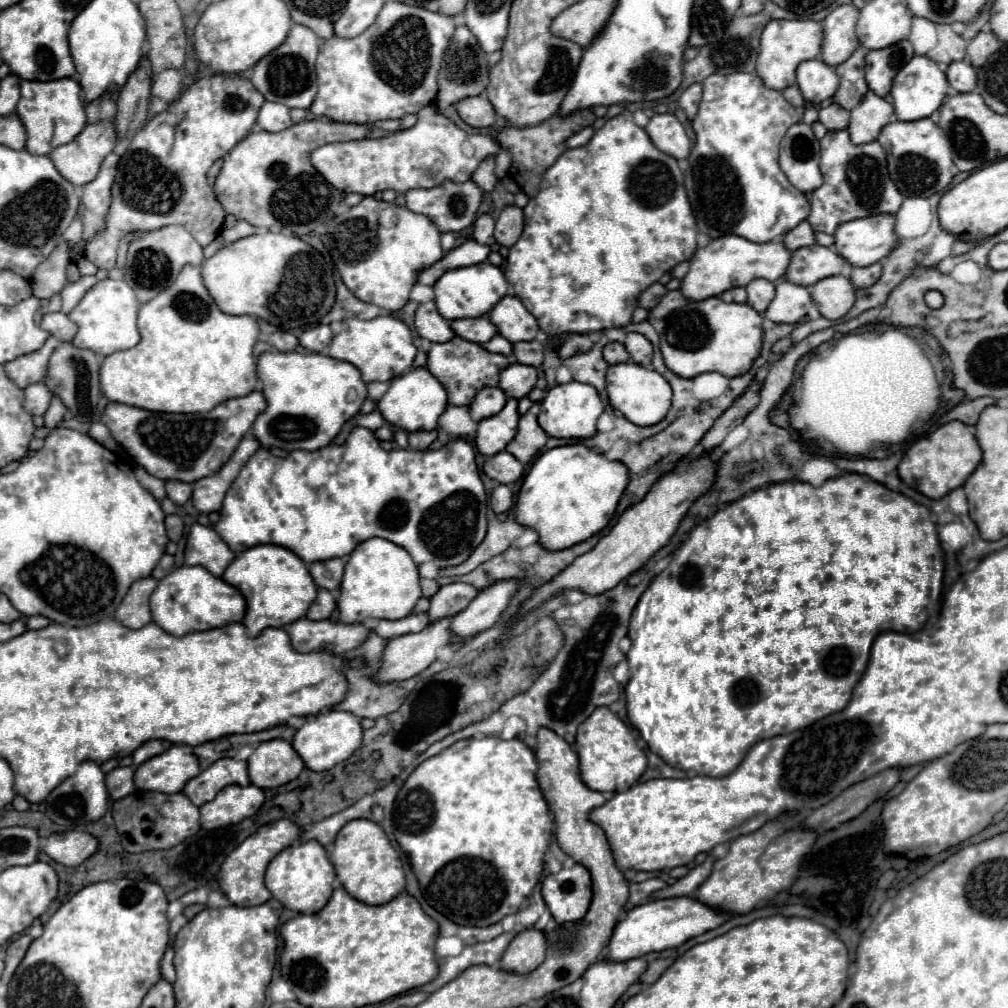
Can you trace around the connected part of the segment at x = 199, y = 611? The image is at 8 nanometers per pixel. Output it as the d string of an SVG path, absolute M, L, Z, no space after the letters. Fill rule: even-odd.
M181 566L169 572L151 594L153 620L169 634L183 636L193 630L219 628L231 622L241 622L245 616L243 594L223 578L211 576L203 566Z

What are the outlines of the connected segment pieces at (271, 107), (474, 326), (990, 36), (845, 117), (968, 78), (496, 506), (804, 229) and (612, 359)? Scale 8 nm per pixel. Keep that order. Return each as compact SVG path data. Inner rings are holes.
M265 102L259 110L257 124L267 132L281 132L281 130L289 128L293 122L289 118L289 108L287 106L275 104L275 102Z
M489 316L453 320L451 328L455 330L457 336L461 336L461 338L465 338L469 342L477 342L477 344L489 342L497 334L497 328L495 328L495 324L491 324Z
M979 32L967 46L967 58L973 66L983 66L987 58L999 50L999 40L993 32Z
M829 104L819 110L819 122L827 130L843 130L849 124L849 112L839 104Z
M959 60L947 68L947 80L957 92L971 92L975 90L977 74L975 74L975 68L967 64L967 60Z
M497 486L493 492L491 492L491 506L493 506L493 512L495 514L501 514L501 512L509 512L513 508L513 494L507 486Z
M803 220L795 228L791 228L791 232L787 232L783 236L783 244L789 250L797 250L797 248L803 248L803 246L811 246L811 244L815 244L815 232L811 230L809 222Z
M613 342L613 344L607 344L603 348L603 358L605 358L607 364L621 364L621 362L629 360L629 352L625 350L623 344Z

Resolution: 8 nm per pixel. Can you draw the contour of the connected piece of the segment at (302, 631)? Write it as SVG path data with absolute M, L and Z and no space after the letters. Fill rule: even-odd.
M299 618L287 628L293 648L297 652L313 652L313 650L331 650L335 654L347 654L361 646L369 628L365 624L343 624L331 620L307 620Z

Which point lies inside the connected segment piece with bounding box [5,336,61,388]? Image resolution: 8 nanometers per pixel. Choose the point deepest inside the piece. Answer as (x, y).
(31, 368)

